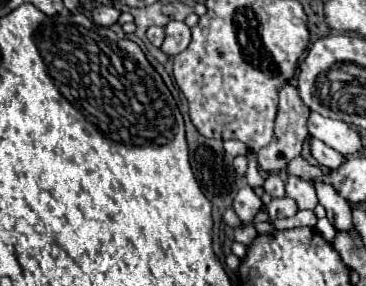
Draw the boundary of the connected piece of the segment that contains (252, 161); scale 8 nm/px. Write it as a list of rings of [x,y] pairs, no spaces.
[[[249,155],[249,169],[247,169],[247,183],[255,189],[255,187],[263,187],[263,175],[257,169],[257,157]]]

